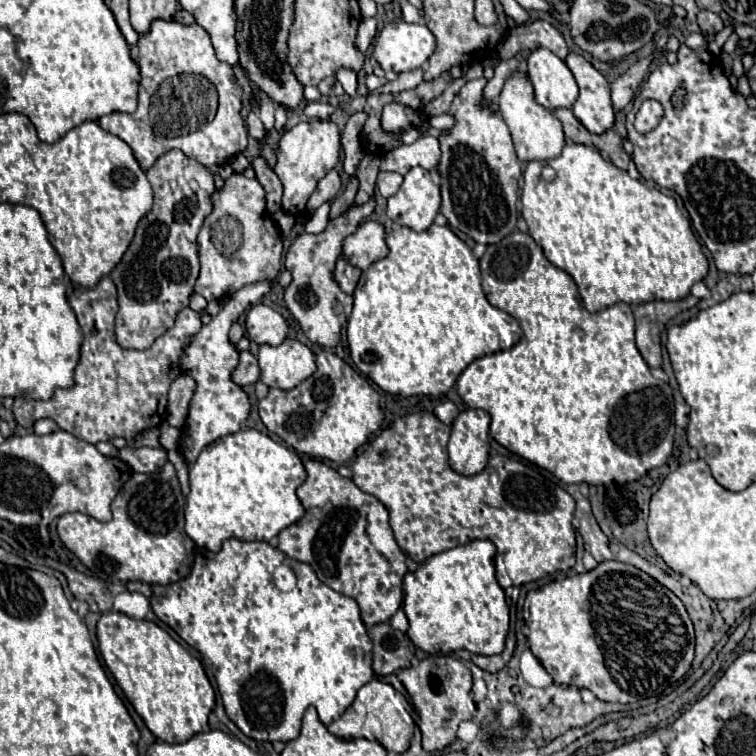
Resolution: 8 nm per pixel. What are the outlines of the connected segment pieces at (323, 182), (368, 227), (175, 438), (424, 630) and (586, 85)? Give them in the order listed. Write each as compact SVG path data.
M337 170L327 172L325 178L321 178L319 184L317 184L317 188L313 190L313 194L311 194L309 202L307 202L307 212L313 214L321 204L331 202L337 196L339 190L341 190L341 178L339 178Z
M373 220L363 222L357 232L347 236L343 242L343 258L359 270L367 270L373 262L385 258L387 252L389 248L385 244L385 230Z
M163 422L161 426L159 426L159 442L161 442L161 446L166 451L175 450L178 447L179 438L181 436L181 429L175 428L175 426L171 426L169 422Z
M473 540L469 544L445 550L419 564L415 572L403 578L403 610L409 620L407 636L427 654L449 654L455 650L469 650L473 654L501 654L509 630L509 606L503 588L495 580L495 546L489 540Z
M569 52L565 64L579 84L579 98L573 104L575 118L595 134L603 134L613 126L615 114L609 98L609 84L603 74L581 54Z

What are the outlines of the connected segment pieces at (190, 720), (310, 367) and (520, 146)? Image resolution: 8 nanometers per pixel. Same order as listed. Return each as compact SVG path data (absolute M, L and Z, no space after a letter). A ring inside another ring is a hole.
M107 612L97 622L97 640L100 656L117 680L119 688L157 738L163 742L187 742L191 736L207 730L208 717L215 706L215 692L201 662L193 658L165 630L149 620L135 620L121 612Z
M287 338L281 346L259 346L261 382L269 388L289 390L315 372L315 354L299 340Z
M515 72L505 82L501 96L499 96L499 112L501 112L501 118L505 120L511 136L513 136L515 152L521 162L551 160L551 158L559 156L559 152L563 150L563 146L565 146L563 128L561 128L559 120L549 110L545 110L543 106L539 106L533 100L533 88L531 88L531 82L527 80L525 74Z

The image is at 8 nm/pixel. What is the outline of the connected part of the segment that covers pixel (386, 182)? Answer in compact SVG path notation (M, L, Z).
M379 172L379 178L377 178L377 190L381 192L381 196L389 198L393 196L403 184L403 176L397 174L397 172Z

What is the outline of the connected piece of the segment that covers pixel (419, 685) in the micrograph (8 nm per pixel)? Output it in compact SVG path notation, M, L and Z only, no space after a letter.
M429 656L417 666L399 670L397 678L403 682L411 696L414 710L411 716L418 728L421 728L423 748L427 752L435 752L453 744L457 738L459 722L471 720L476 710L471 692L472 674L463 666L463 662L451 656Z

